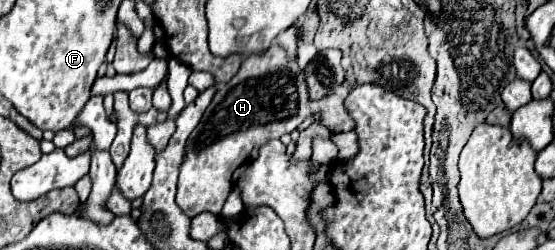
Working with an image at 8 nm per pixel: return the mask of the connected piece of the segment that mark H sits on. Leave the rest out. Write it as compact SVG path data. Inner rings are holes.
M279 45L269 47L261 55L249 55L237 75L221 85L187 139L185 159L179 169L177 205L187 217L201 211L219 213L229 191L233 189L233 171L237 171L249 157L255 145L279 139L283 133L297 129L311 113L319 111L317 103L307 99L307 85L297 61L287 61Z

